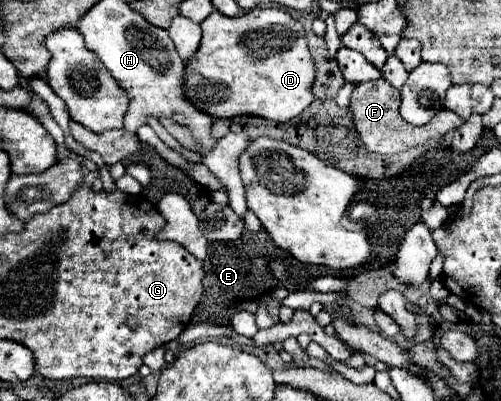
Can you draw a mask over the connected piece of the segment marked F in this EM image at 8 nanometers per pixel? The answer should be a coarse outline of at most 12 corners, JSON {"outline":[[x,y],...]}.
{"outline":[[357,83],[355,129],[373,153],[401,153],[463,121],[441,109],[415,127],[399,115],[399,89]]}

